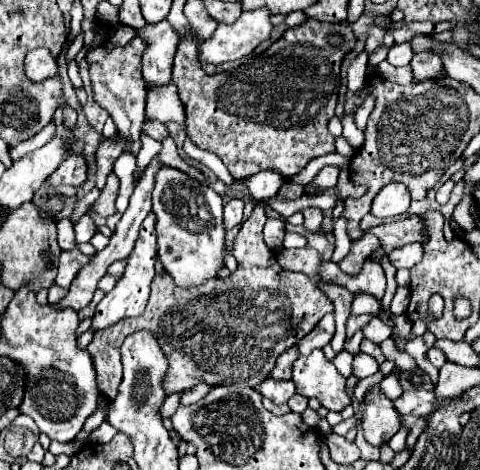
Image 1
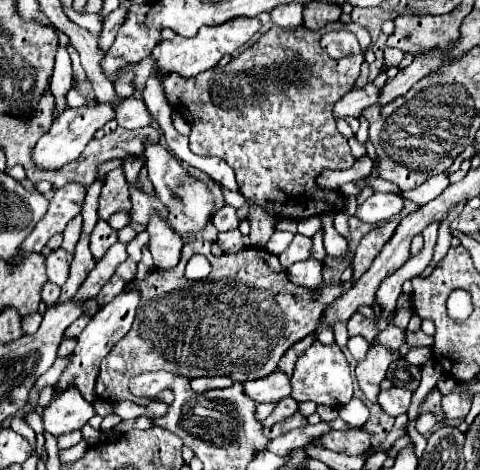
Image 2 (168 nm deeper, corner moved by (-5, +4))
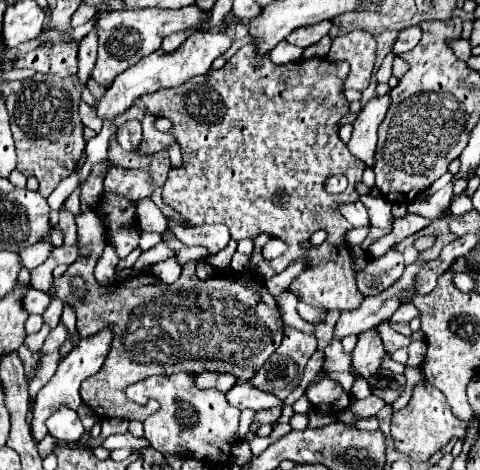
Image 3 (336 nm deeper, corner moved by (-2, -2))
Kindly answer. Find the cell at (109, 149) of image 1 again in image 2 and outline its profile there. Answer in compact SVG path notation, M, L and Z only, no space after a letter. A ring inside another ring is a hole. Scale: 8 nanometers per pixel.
M98 220L98 224L94 226L92 234L90 234L90 252L96 260L100 260L106 250L118 242L118 234L116 230L112 230L112 226L104 220Z

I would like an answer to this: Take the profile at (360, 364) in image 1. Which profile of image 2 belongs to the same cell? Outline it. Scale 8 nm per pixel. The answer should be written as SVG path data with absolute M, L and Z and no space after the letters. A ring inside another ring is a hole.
M352 336L348 340L348 350L356 360L364 360L366 352L368 352L368 342L362 336Z

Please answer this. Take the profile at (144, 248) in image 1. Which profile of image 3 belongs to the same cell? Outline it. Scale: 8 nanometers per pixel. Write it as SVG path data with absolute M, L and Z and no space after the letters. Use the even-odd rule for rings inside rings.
M107 326L103 328L101 332L97 334L91 334L91 336L85 336L85 338L79 338L79 344L61 360L55 376L39 390L39 394L35 396L35 410L33 410L33 422L31 422L31 432L33 432L33 438L37 442L41 442L45 436L47 436L47 426L45 426L45 420L59 408L67 406L67 408L79 408L83 404L81 400L81 394L79 394L79 388L81 388L81 382L93 374L99 372L99 368L103 366L103 360L105 356L109 354L111 350L111 342L113 342L113 328Z

